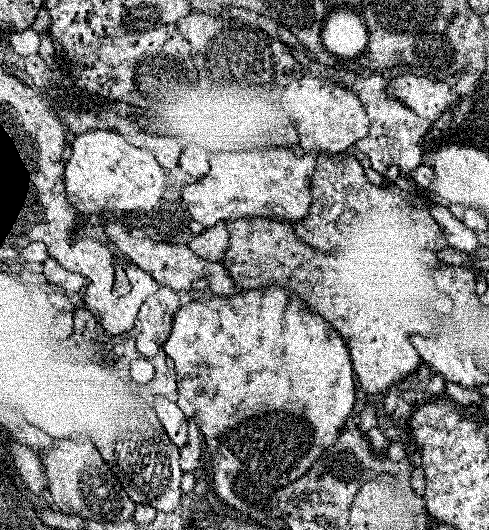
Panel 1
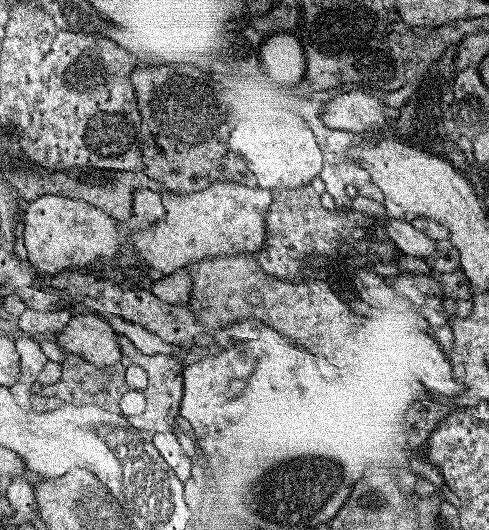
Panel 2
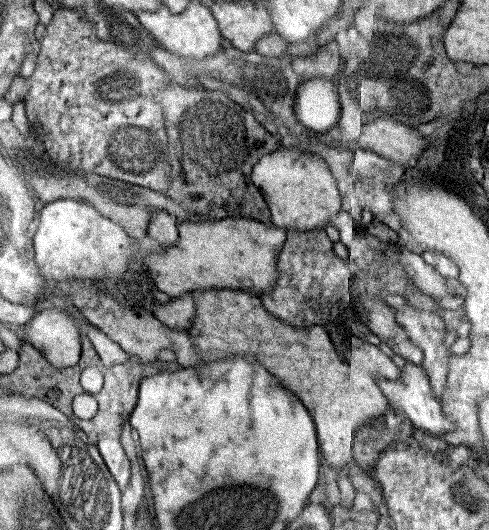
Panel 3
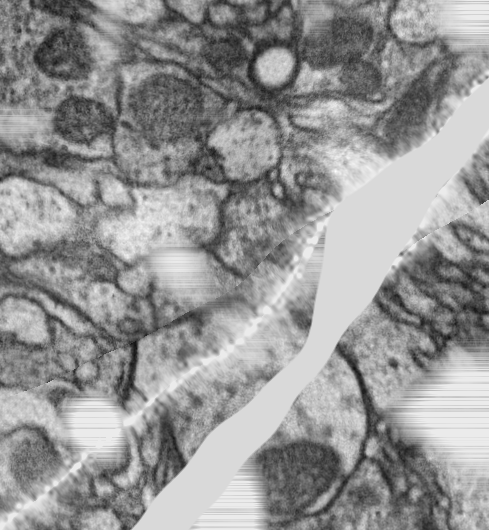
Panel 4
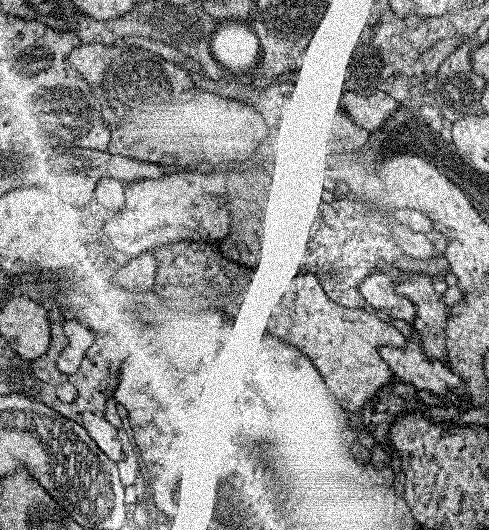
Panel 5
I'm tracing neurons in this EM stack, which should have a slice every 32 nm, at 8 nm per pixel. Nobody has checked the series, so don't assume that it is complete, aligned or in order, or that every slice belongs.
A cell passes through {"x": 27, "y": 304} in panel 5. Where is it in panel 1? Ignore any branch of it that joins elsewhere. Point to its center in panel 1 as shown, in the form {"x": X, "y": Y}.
{"x": 88, "y": 263}

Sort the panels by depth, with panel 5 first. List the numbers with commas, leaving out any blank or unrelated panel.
5, 1, 3, 2, 4

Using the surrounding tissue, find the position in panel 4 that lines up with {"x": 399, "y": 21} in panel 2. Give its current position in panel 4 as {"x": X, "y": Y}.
{"x": 390, "y": 38}

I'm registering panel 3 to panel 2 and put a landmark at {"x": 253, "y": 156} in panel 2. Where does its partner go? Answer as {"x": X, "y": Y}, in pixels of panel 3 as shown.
{"x": 273, "y": 193}

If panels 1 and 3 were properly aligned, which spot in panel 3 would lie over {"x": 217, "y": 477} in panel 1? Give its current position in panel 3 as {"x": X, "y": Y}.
{"x": 158, "y": 514}

